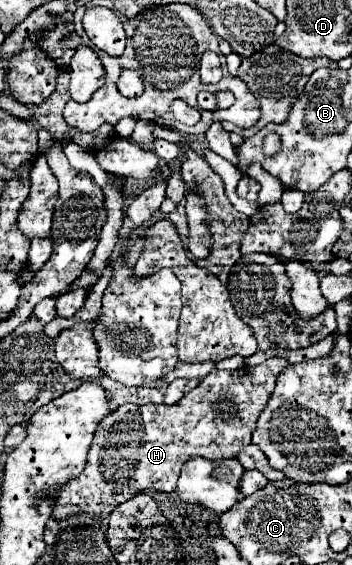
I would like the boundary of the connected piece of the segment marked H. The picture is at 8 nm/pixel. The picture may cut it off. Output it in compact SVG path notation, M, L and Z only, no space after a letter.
M269 358L259 366L243 366L233 372L213 368L197 388L173 406L119 406L101 420L87 454L85 470L51 496L55 500L51 516L55 520L67 520L83 512L105 520L111 516L115 506L145 490L175 492L181 466L191 456L203 456L209 460L237 458L241 448L251 442L255 422L283 368L283 358Z

